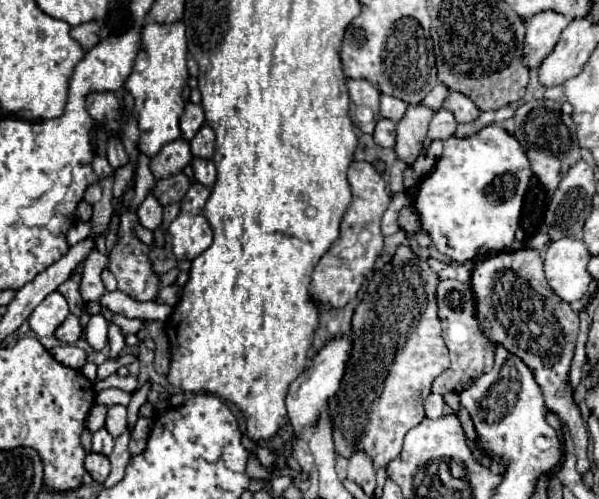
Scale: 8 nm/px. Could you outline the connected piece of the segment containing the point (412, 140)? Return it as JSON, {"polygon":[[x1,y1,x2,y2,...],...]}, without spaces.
{"polygon":[[421,103,407,107,405,117,397,123,395,153,399,159,413,165,413,161,417,159,417,155,423,149,423,141,427,137,429,121,433,115,435,115,435,111]]}

